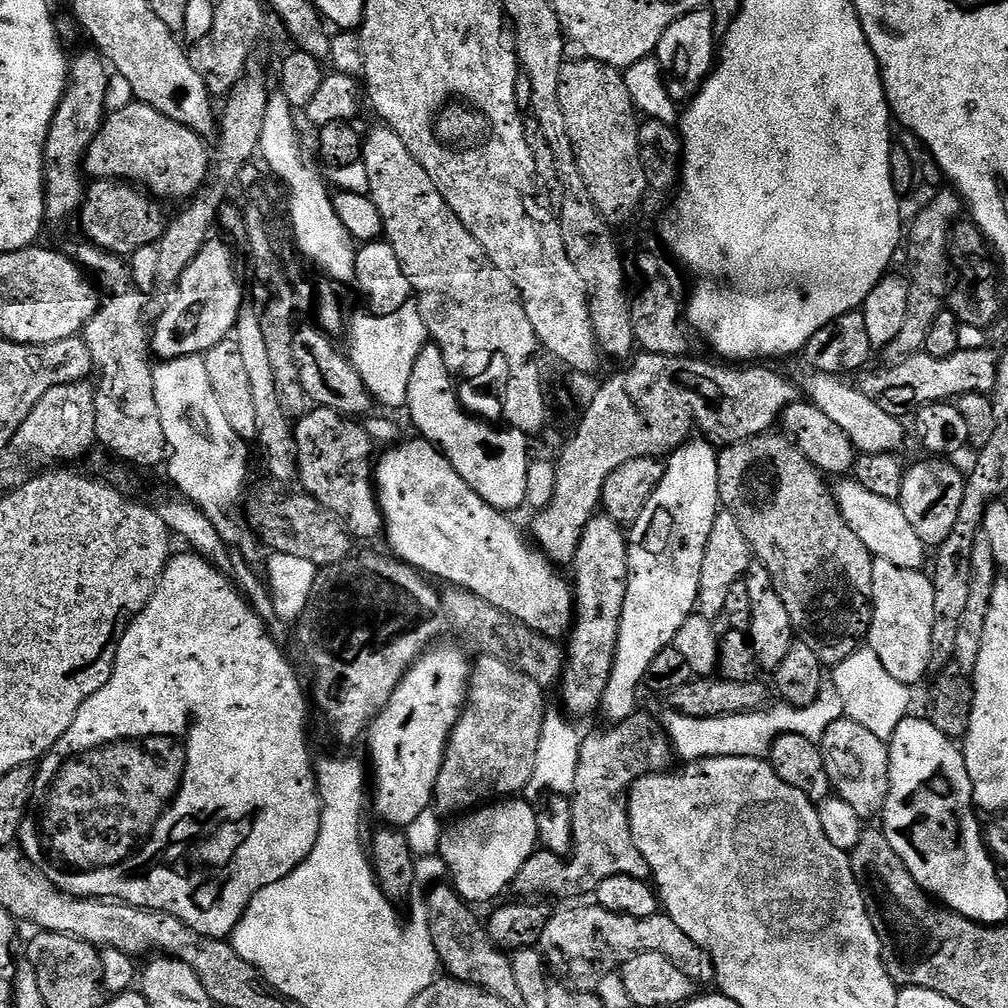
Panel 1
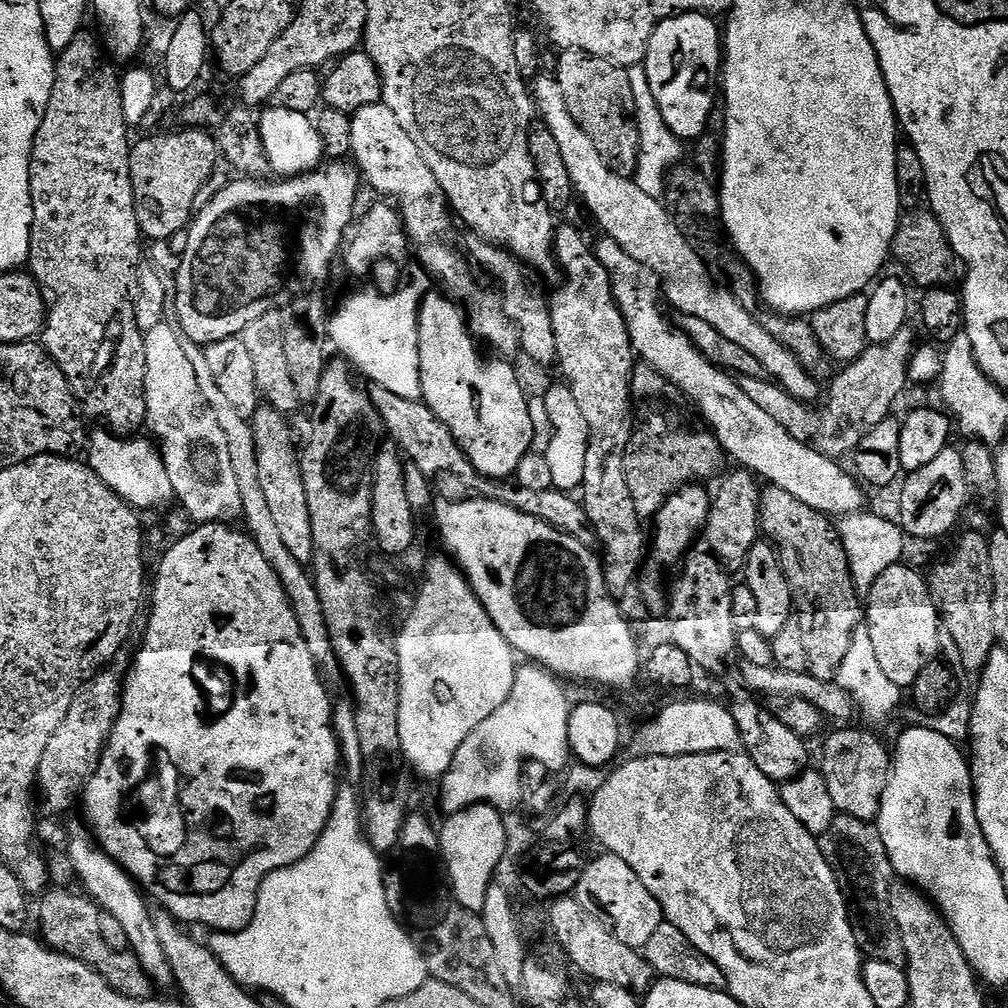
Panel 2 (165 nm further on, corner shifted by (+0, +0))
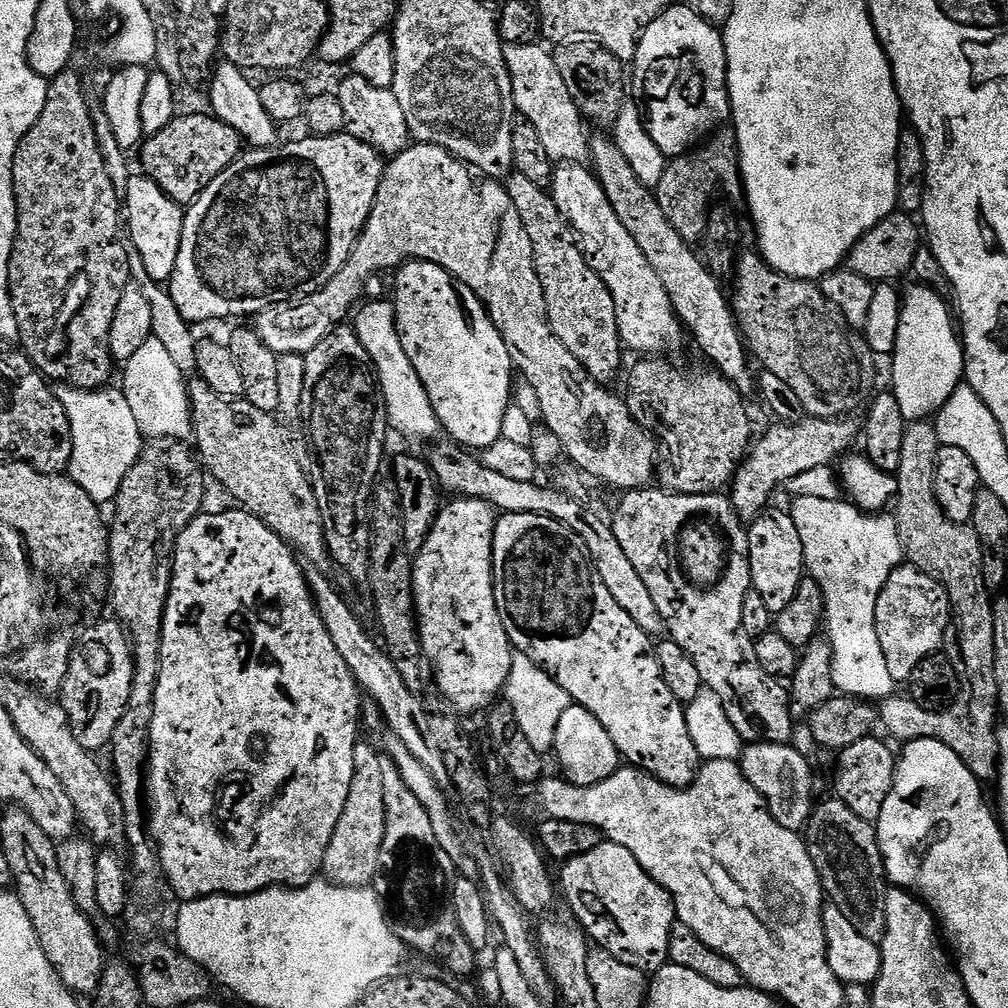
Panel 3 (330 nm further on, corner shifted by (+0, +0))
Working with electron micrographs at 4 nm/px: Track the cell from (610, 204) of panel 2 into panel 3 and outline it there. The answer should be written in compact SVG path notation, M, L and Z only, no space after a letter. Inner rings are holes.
M540 42L530 45L509 44L504 49L517 113L538 130L543 147L553 162L587 165L590 160L590 132L584 129L586 121L574 98L570 98L570 90L566 90L562 74L558 74L555 55L551 51L547 52L543 46Z

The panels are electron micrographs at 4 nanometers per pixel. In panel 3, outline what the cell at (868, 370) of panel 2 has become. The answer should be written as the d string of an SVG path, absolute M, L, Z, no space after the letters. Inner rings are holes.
M809 417L793 424L773 423L773 427L753 445L748 459L745 459L733 476L730 485L732 508L741 520L751 522L767 509L767 502L780 487L785 487L798 474L820 466L831 467L852 449L860 426L852 418L823 420L820 417Z

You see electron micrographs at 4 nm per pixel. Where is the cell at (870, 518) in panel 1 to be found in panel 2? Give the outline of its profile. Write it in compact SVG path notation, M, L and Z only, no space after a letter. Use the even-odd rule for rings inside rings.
M604 236L600 240L595 243L594 251L610 274L612 293L630 334L633 353L662 374L669 385L677 387L696 402L721 451L727 457L733 456L738 462L736 464L743 469L763 481L768 480L766 482L771 487L786 491L830 518L842 518L861 511L865 504L859 481L846 473L839 461L820 453L811 443L798 440L783 429L769 413L764 413L746 396L731 373L713 365L684 333L673 325L671 327L659 306L662 285L657 275L649 267L630 258L612 239Z

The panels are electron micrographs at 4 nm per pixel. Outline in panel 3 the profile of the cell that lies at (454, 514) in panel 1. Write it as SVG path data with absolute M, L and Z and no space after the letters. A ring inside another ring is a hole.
M505 512L496 521L496 529L492 539L492 581L496 591L498 614L502 618L502 626L506 630L508 641L512 643L513 649L521 657L533 660L536 667L545 668L554 678L554 682L558 682L558 686L562 686L562 690L566 690L569 701L573 705L588 710L602 724L607 734L610 734L614 746L617 747L621 757L631 767L640 768L644 772L649 772L652 776L657 776L663 784L668 784L672 788L688 788L691 786L696 780L697 774L700 773L702 761L694 746L694 738L690 738L685 705L681 704L678 698L674 698L674 694L670 694L670 686L666 686L666 682L662 678L662 670L658 666L653 637L646 635L638 626L638 622L634 622L634 618L630 618L630 614L626 614L626 610L622 610L622 606L618 606L618 602L614 602L610 590L606 590L606 586L602 586L602 578L592 564L590 550L582 542L582 538L578 538L578 534L574 534L574 530L570 530L558 521L545 516Z

